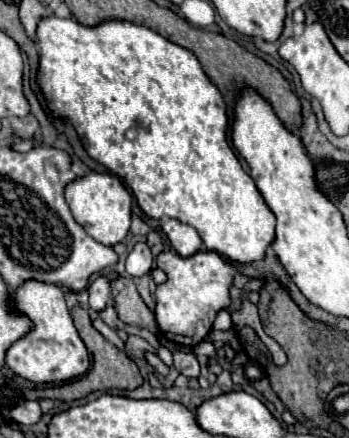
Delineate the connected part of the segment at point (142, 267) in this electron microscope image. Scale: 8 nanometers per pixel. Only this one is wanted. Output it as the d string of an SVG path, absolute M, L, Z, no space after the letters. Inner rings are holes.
M135 243L135 247L129 251L129 257L127 257L127 273L139 277L149 273L151 267L153 267L153 255L147 243Z

